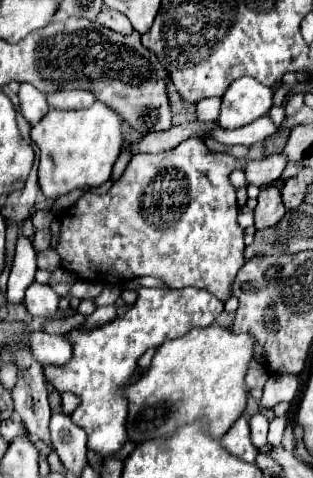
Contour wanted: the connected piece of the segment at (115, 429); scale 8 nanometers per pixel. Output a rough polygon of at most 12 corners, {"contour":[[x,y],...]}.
{"contour":[[137,287],[111,323],[71,331],[73,357],[45,375],[81,403],[87,449],[127,441],[125,387],[139,357],[223,303],[205,289]]}

